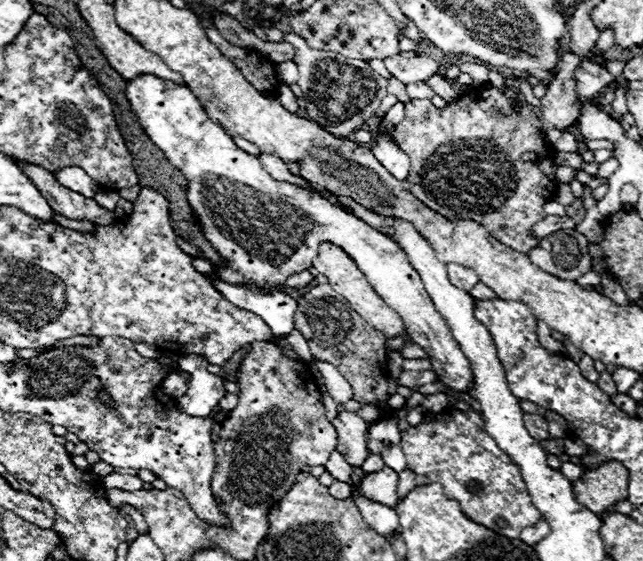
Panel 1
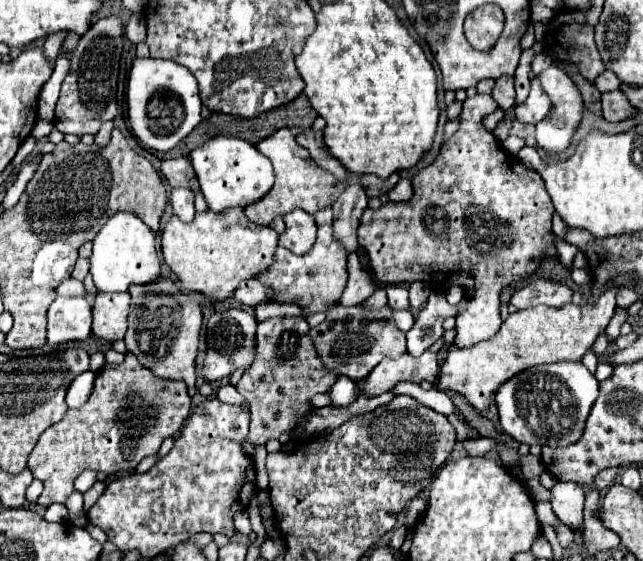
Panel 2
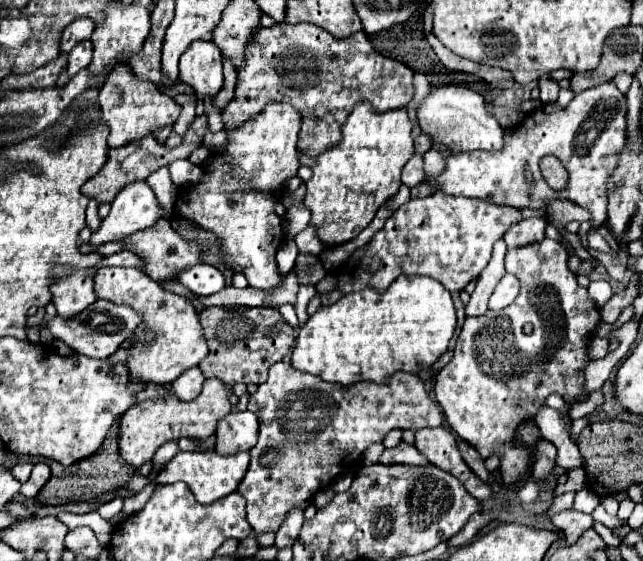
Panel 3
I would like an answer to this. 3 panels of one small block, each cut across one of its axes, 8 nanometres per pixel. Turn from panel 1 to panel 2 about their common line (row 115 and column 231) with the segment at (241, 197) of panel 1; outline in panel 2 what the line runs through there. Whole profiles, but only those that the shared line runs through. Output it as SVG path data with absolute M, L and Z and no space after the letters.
M220 134L206 140L202 146L192 150L190 162L194 166L206 204L214 212L222 212L232 206L248 206L250 202L262 198L262 194L266 194L274 184L270 160L264 154L260 154L250 142L236 136Z

